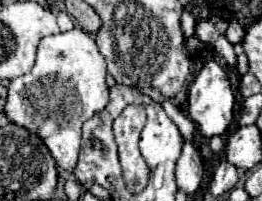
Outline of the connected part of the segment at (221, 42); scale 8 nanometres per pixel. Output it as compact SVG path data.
M218 38L214 44L214 50L228 62L230 68L236 68L236 52L234 52L234 46L226 38Z

